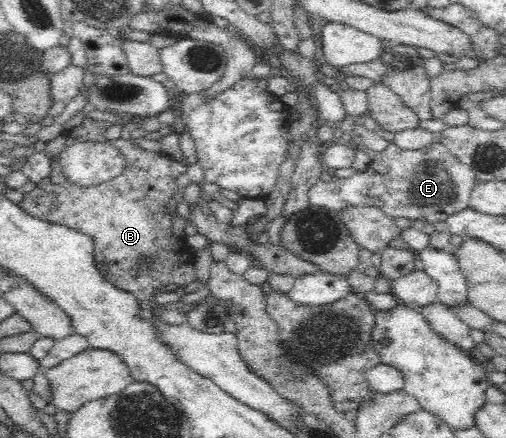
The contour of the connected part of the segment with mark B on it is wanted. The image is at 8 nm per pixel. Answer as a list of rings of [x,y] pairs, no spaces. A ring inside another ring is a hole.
[[[63,133],[47,142],[45,154],[49,156],[52,163],[51,172],[47,178],[36,184],[32,192],[24,194],[18,206],[32,217],[77,230],[88,236],[93,241],[93,258],[102,276],[114,287],[132,293],[138,302],[148,302],[153,309],[163,307],[164,304],[158,304],[155,298],[169,284],[179,287],[198,281],[196,270],[193,267],[195,252],[186,246],[185,237],[176,236],[176,232],[173,231],[174,225],[172,225],[175,214],[168,208],[170,199],[180,192],[176,180],[181,174],[187,173],[188,165],[172,159],[162,151],[147,151],[134,146],[128,139],[120,138],[115,141],[118,150],[124,154],[141,152],[140,159],[129,163],[128,172],[124,172],[116,180],[110,180],[99,186],[82,187],[66,179],[59,163],[59,154],[67,147],[66,141]]]

